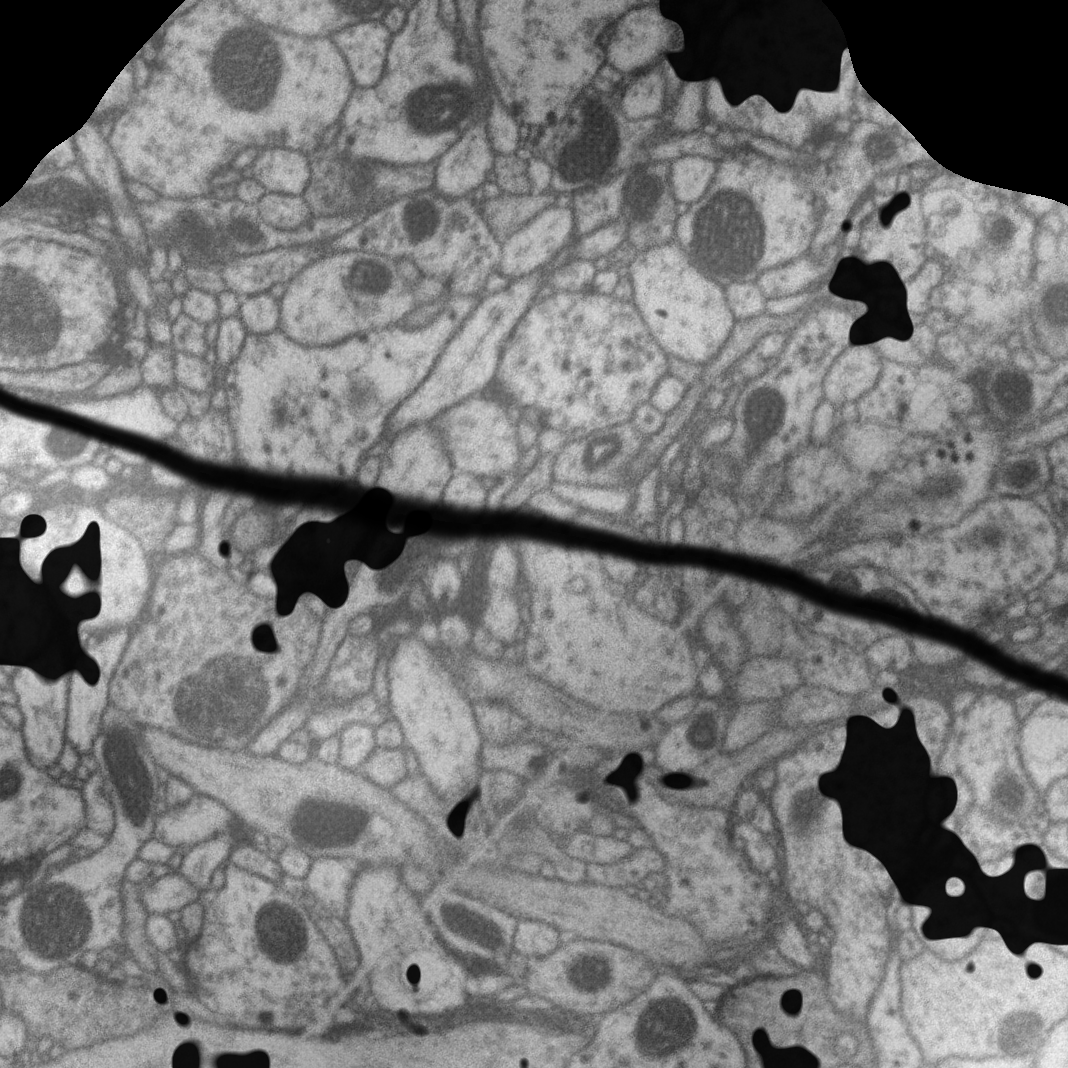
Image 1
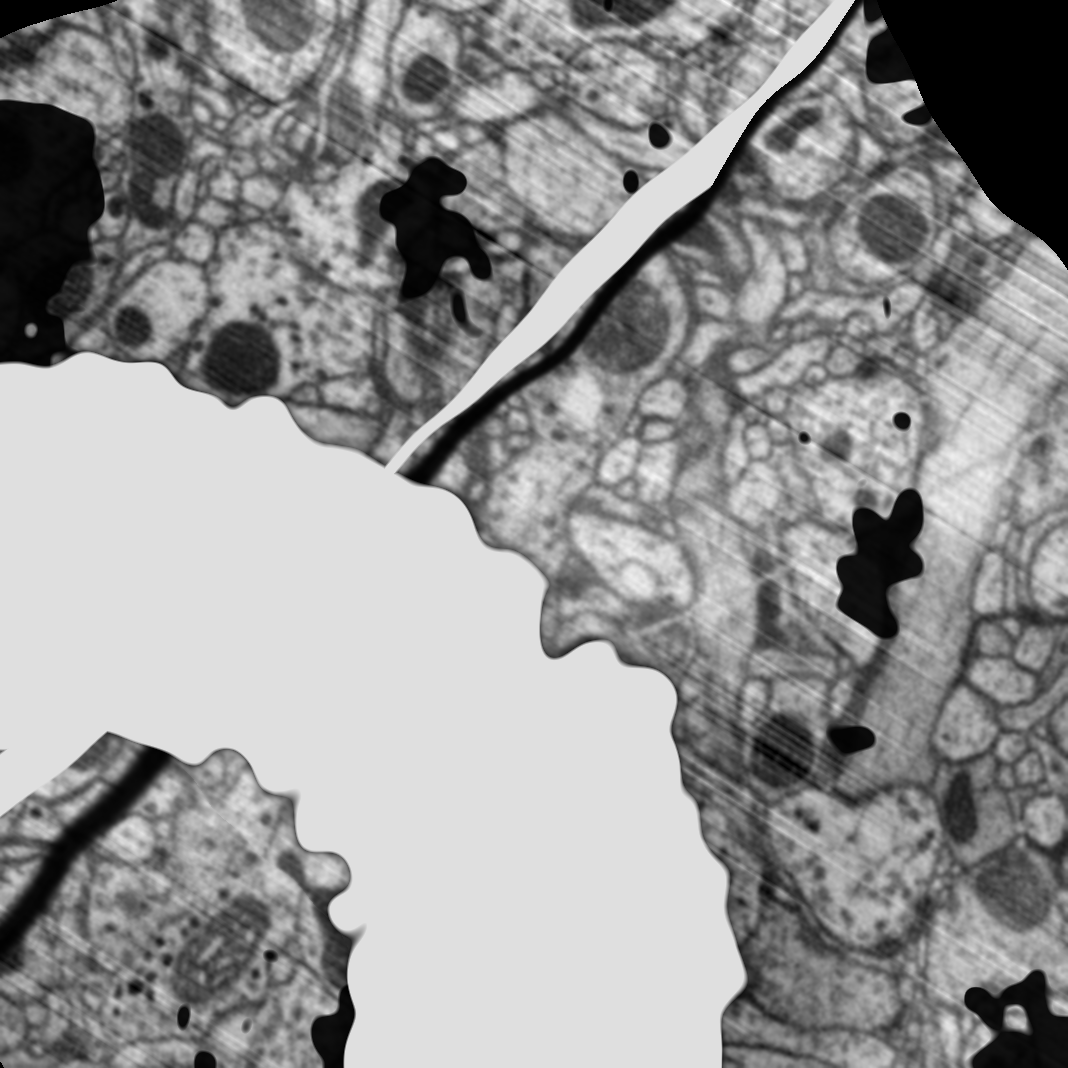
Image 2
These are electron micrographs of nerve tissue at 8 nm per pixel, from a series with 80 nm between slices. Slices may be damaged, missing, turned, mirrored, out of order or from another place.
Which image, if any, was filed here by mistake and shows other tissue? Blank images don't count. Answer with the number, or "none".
none

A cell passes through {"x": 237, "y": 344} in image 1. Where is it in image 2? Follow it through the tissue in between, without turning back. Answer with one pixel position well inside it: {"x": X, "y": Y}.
{"x": 214, "y": 212}

